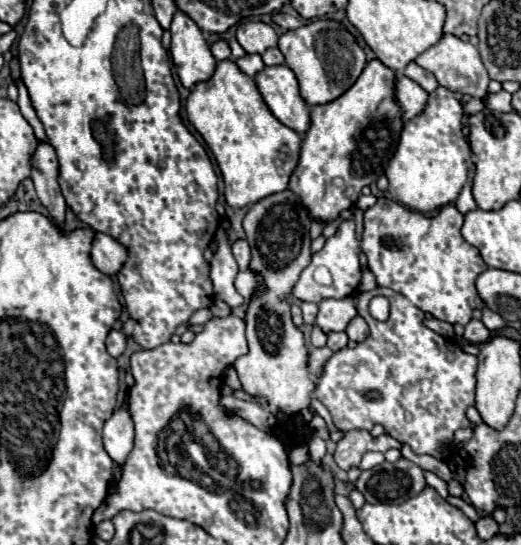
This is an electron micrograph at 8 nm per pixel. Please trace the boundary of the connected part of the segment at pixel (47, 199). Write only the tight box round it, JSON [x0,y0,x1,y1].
[32,141,66,227]

